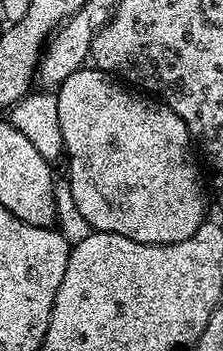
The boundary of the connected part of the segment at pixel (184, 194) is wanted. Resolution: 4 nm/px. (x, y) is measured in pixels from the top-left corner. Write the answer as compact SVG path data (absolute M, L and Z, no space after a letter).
M83 68L72 72L68 80L64 80L56 90L58 107L60 108L60 132L64 136L65 157L70 157L70 171L68 177L72 188L72 200L76 200L76 208L84 215L84 220L95 231L103 230L109 234L128 236L128 240L137 242L179 242L188 240L207 221L206 198L202 195L202 178L198 175L198 166L194 163L195 151L192 149L192 139L184 120L172 112L161 100L155 100L142 92L135 92L127 88L119 79L112 74L105 74L97 68Z

